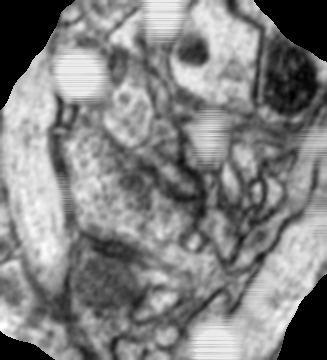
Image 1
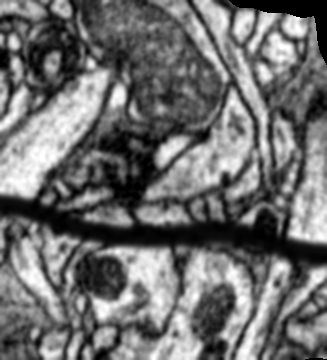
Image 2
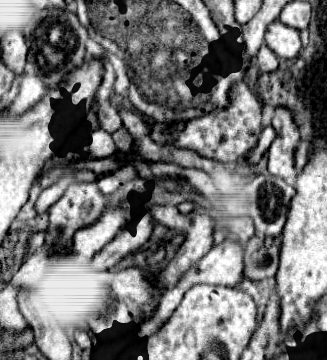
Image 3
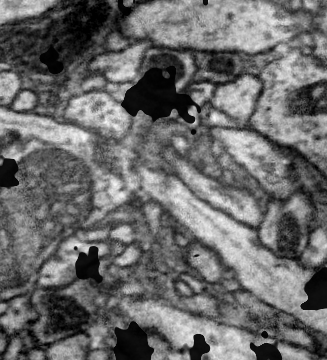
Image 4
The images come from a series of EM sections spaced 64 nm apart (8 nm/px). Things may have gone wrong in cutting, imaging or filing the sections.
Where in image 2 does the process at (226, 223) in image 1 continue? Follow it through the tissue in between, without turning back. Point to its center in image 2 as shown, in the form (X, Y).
(249, 183)

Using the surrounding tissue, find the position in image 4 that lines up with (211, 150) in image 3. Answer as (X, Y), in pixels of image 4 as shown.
(125, 139)

